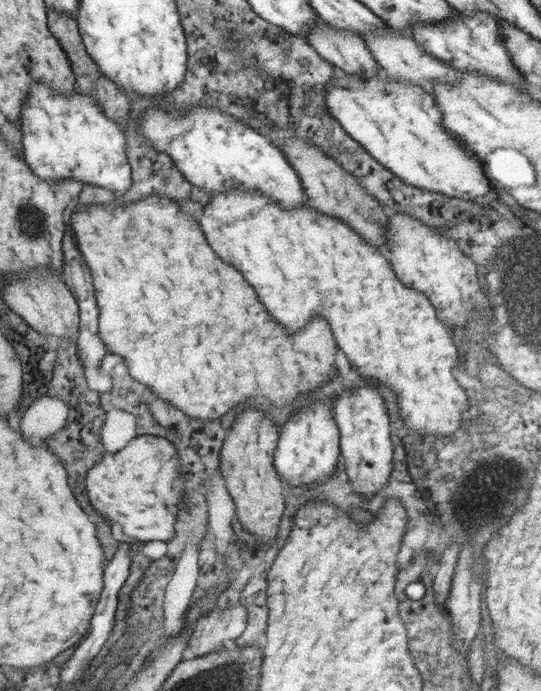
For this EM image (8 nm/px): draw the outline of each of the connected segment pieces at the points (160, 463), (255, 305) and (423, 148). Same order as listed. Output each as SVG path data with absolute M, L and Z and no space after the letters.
M154 435L137 436L128 442L128 446L116 454L108 454L102 464L92 468L88 478L88 490L94 506L104 512L110 520L122 526L124 534L136 538L140 542L148 543L150 540L167 542L174 538L174 522L178 514L180 496L184 490L174 490L172 482L178 478L178 454L172 446L172 441Z
M152 194L140 202L132 202L128 206L116 206L116 210L98 203L82 206L76 204L75 207L70 208L68 226L76 232L80 250L84 252L84 256L94 272L94 280L96 280L96 288L98 288L98 302L102 308L102 318L100 318L102 340L109 346L112 353L122 356L129 374L136 382L145 384L158 397L168 400L170 404L195 419L209 421L220 418L222 414L226 414L234 406L242 404L244 400L254 398L258 402L260 398L256 398L256 396L262 396L276 406L286 406L292 400L296 400L298 396L310 394L312 388L316 390L336 370L336 364L334 364L336 344L334 344L334 338L330 332L331 325L320 315L316 316L316 320L312 318L312 322L308 324L308 328L304 328L304 332L290 332L280 322L276 322L266 312L262 302L258 300L258 294L254 292L254 288L244 280L244 276L234 266L230 266L218 258L218 254L204 240L202 229L198 226L199 223L195 219L192 220L191 215L183 212L181 206L178 201L170 199L166 195Z
M336 69L335 78L327 87L327 104L332 116L339 121L347 133L359 141L380 164L391 169L396 176L414 187L436 191L438 193L470 199L482 205L492 205L496 192L489 178L482 169L481 161L458 137L452 136L444 125L443 112L437 106L434 96L421 86L408 81L397 81L388 78L383 72L364 80L364 77L353 76Z

